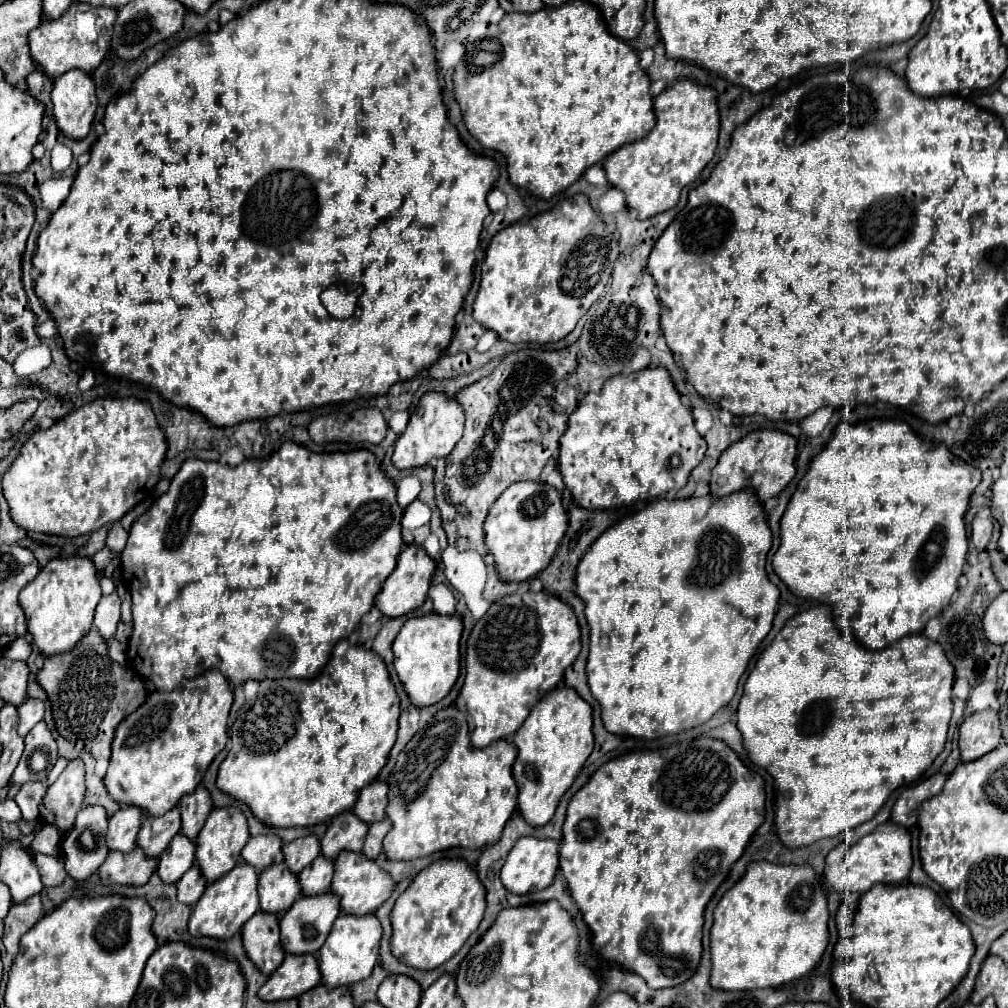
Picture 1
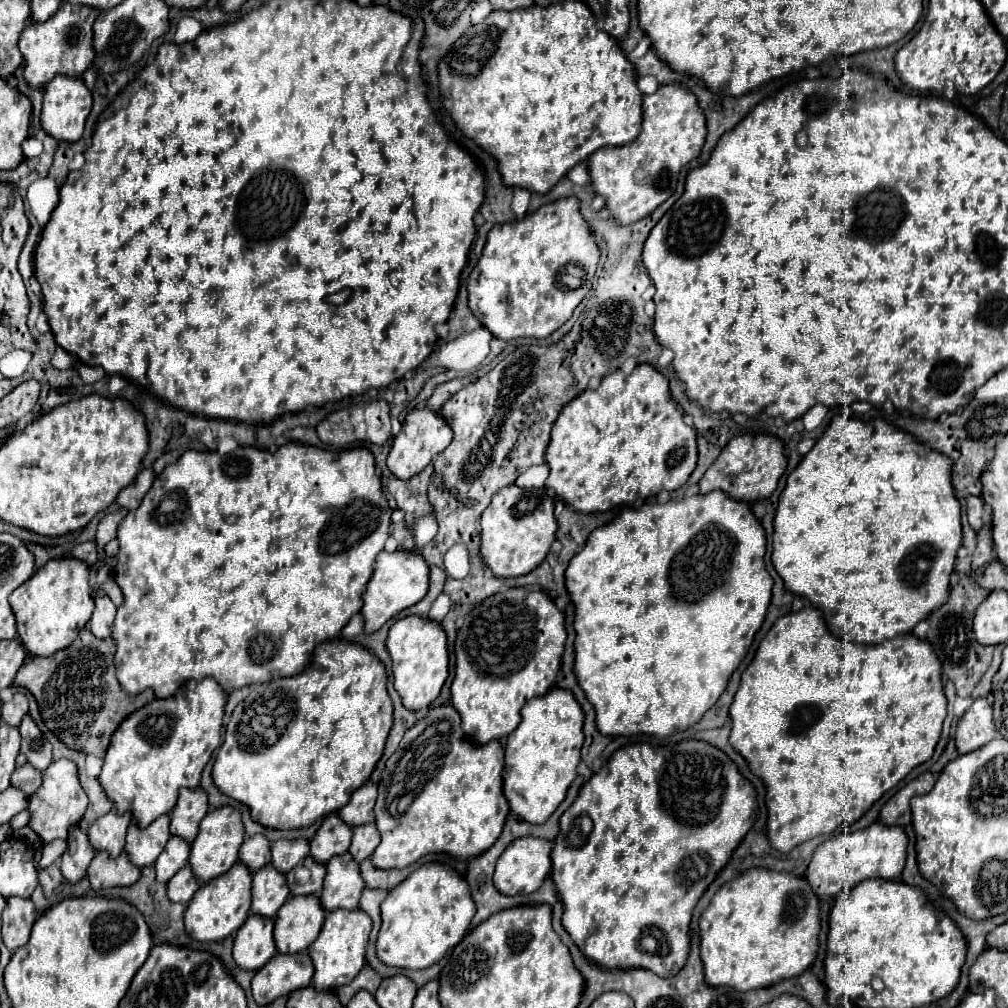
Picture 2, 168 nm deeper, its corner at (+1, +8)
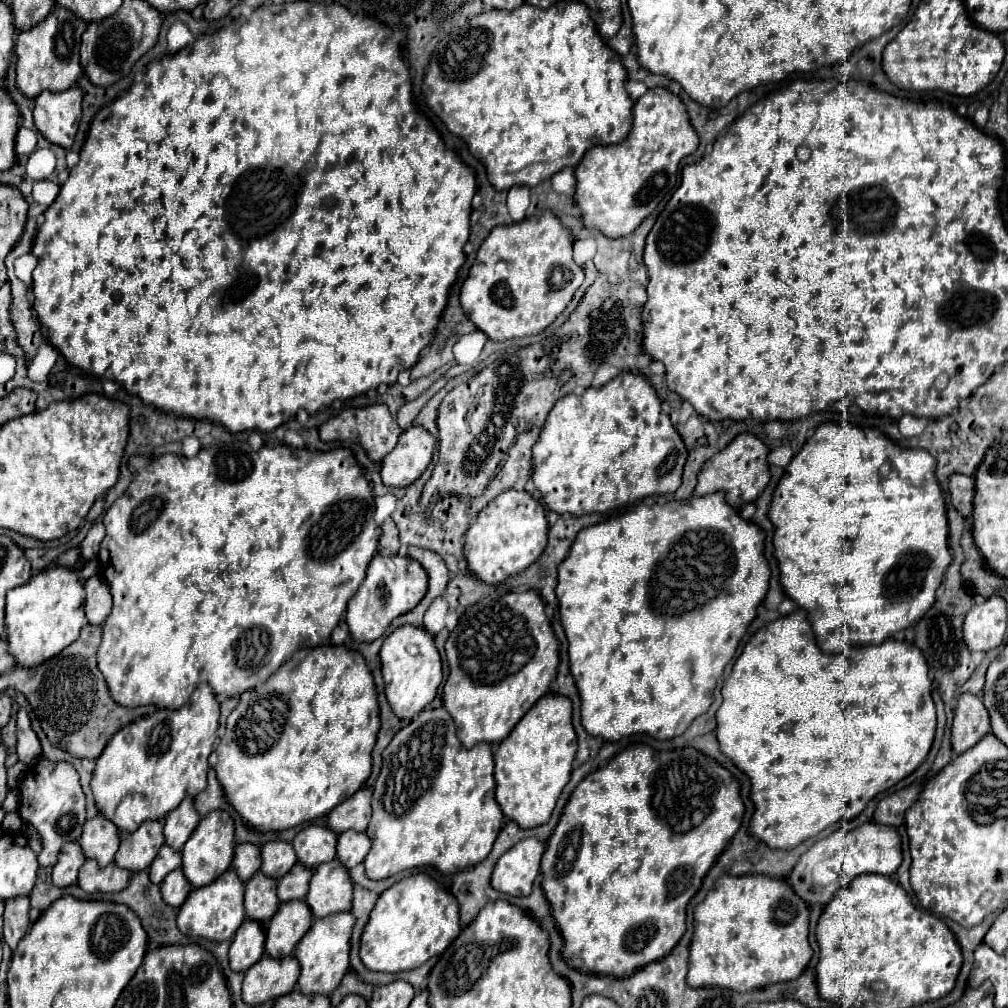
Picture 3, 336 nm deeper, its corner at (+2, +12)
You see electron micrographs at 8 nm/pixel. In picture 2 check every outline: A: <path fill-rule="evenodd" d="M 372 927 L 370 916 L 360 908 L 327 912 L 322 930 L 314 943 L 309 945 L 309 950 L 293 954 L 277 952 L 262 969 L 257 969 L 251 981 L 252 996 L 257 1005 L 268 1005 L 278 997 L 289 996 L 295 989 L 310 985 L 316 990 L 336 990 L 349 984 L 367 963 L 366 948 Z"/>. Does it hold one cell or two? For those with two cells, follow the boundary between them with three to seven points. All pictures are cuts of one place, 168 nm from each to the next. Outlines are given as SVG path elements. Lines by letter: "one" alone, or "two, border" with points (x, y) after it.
A: two, border (309, 950), (308, 954), (314, 969), (310, 981), (311, 984)

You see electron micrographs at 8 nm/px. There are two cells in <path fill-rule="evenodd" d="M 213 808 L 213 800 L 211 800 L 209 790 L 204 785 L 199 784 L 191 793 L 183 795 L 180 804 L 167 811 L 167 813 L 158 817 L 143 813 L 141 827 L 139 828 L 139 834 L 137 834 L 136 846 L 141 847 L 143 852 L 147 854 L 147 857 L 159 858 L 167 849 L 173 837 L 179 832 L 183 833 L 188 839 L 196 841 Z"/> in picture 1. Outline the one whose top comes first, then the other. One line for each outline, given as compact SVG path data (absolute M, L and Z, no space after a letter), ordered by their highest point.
M199 784L191 793L181 797L178 806L181 817L180 833L183 833L188 839L196 841L214 808L209 790L204 785Z
M179 806L158 817L143 813L136 846L141 847L147 857L159 858L179 832L181 832Z

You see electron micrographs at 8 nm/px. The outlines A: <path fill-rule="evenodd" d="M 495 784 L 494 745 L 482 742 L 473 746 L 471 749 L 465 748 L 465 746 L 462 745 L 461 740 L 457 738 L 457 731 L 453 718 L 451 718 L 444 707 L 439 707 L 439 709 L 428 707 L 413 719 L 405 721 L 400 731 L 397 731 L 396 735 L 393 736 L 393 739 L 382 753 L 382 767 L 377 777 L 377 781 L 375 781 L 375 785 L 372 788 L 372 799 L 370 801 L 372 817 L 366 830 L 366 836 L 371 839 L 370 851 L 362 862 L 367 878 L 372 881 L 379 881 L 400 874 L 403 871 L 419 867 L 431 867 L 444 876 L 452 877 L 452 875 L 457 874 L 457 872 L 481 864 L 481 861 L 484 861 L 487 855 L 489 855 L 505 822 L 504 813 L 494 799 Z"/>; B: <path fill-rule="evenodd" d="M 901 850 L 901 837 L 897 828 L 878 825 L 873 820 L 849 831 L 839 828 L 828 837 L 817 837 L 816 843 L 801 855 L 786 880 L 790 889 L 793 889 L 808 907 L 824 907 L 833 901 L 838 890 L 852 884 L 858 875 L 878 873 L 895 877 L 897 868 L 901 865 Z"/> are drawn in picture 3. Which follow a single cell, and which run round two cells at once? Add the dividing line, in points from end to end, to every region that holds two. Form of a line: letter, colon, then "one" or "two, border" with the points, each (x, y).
A: one
B: one

